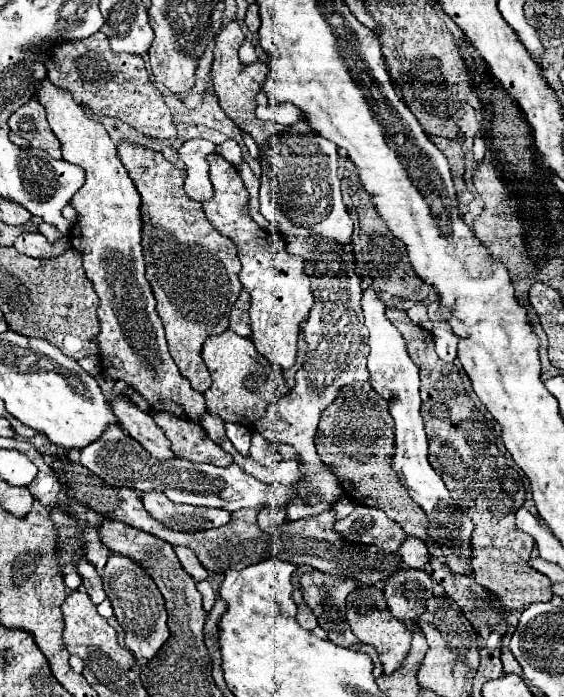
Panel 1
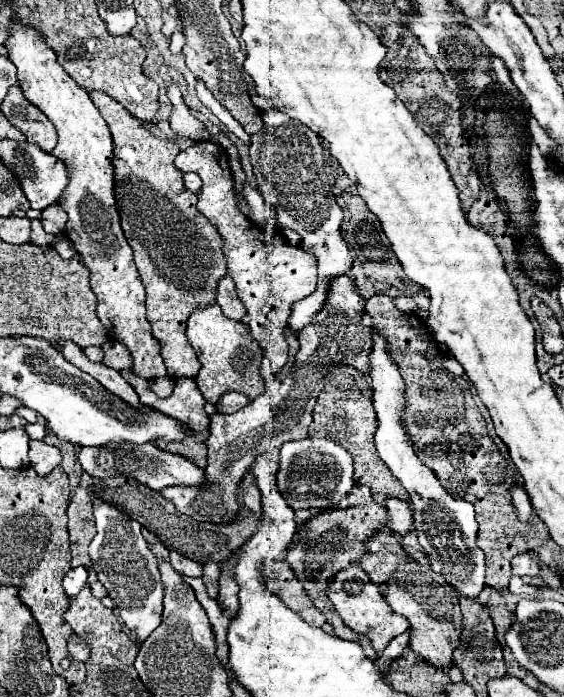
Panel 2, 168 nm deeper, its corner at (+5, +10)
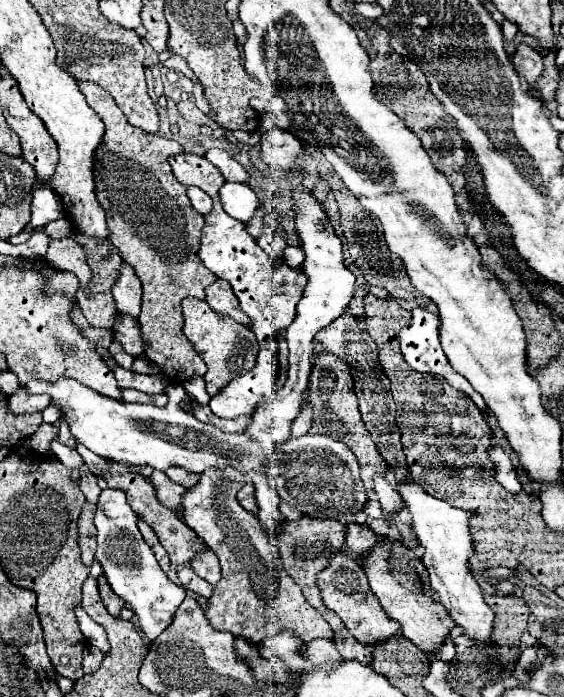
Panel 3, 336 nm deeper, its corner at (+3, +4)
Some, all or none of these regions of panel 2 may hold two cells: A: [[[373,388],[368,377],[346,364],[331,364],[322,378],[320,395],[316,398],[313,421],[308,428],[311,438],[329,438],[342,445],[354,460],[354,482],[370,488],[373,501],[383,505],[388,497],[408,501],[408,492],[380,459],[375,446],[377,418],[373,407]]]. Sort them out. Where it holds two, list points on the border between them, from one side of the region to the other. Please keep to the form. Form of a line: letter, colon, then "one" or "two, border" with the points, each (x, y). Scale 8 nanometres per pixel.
A: one

